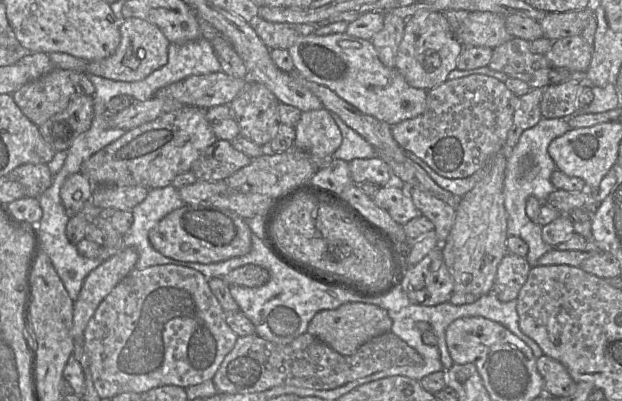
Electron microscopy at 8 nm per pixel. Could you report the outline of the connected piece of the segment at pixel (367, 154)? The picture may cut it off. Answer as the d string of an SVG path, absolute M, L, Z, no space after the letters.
M337 114L331 115L342 134L342 143L330 158L350 162L353 159L376 157L374 148L356 131L351 129Z

